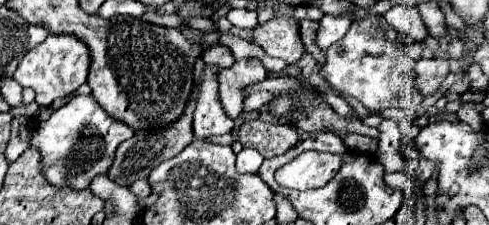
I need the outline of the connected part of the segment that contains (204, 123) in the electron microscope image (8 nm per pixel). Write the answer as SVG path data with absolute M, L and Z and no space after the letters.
M205 64L203 74L201 74L197 106L193 112L195 138L229 134L235 128L235 122L225 114L225 110L219 102L219 84L217 84L219 72L217 70L219 70L219 66Z

